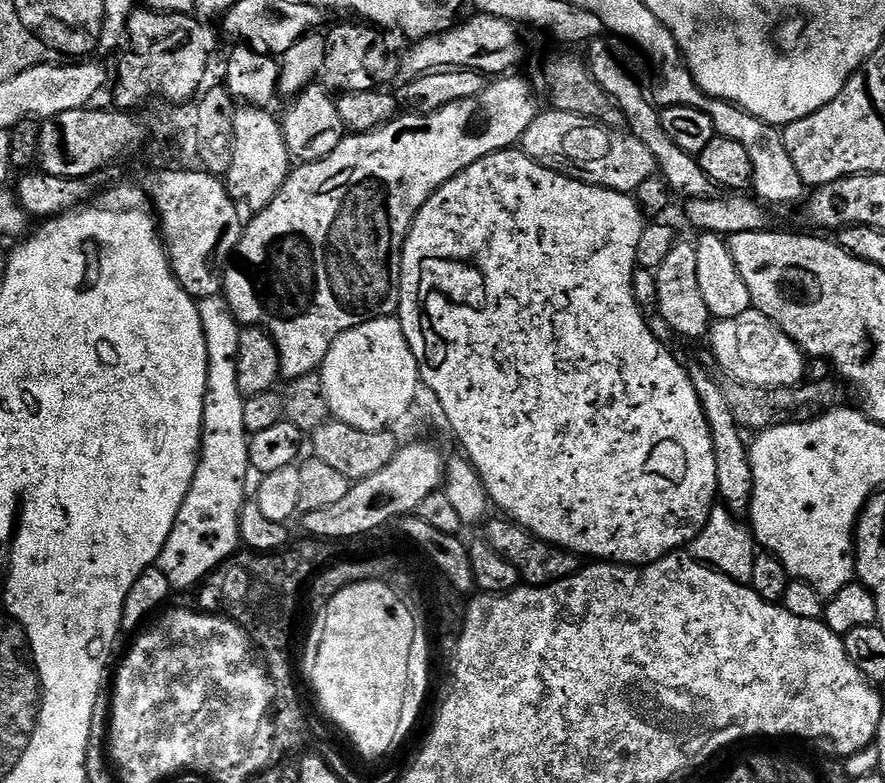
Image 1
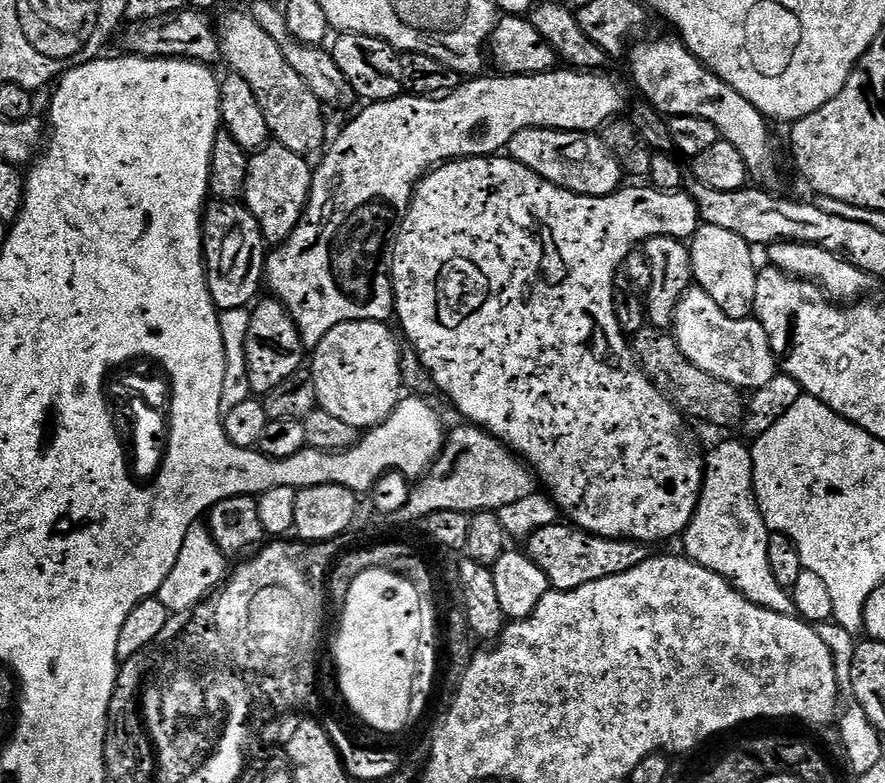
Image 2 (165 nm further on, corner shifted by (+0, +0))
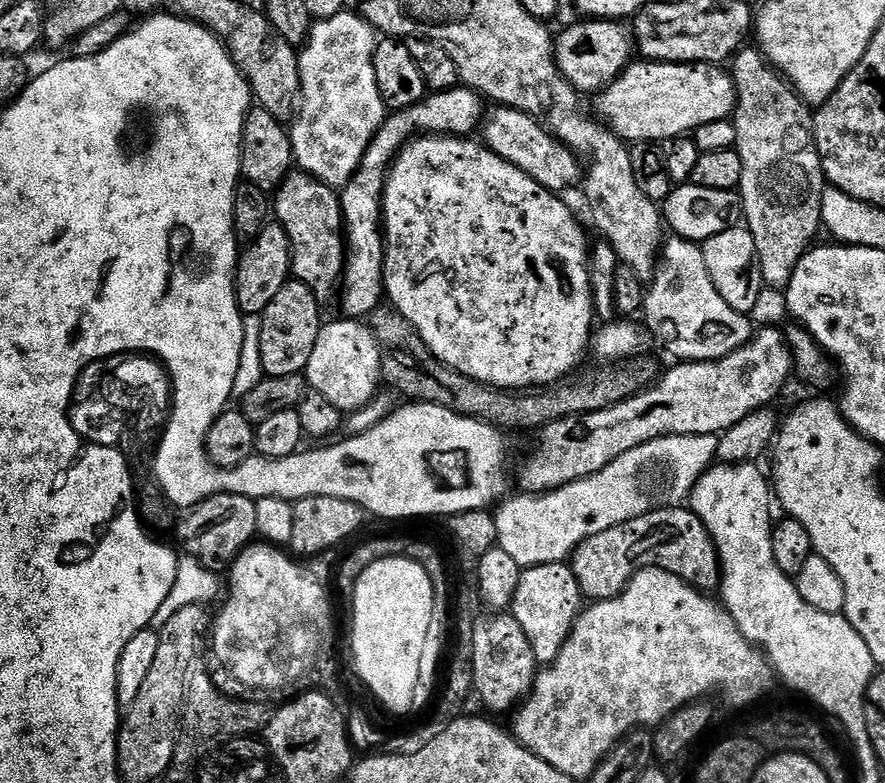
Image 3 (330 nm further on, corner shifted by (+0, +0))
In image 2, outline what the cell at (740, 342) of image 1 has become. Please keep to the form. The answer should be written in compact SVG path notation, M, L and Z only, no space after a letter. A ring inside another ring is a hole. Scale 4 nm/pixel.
M699 286L689 288L678 302L672 328L682 354L686 354L698 370L706 370L706 374L714 374L714 378L722 378L722 382L730 382L738 389L761 388L778 374L778 361L772 353L766 330L762 330L758 321L755 318L735 320L722 314L718 302Z

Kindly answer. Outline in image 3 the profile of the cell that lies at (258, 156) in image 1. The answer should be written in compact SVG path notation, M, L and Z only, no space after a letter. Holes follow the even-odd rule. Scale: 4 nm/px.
M293 170L274 193L274 220L286 230L290 242L291 275L310 286L321 302L327 302L335 292L337 295L346 255L344 211L340 208L337 189L315 180L308 172Z

